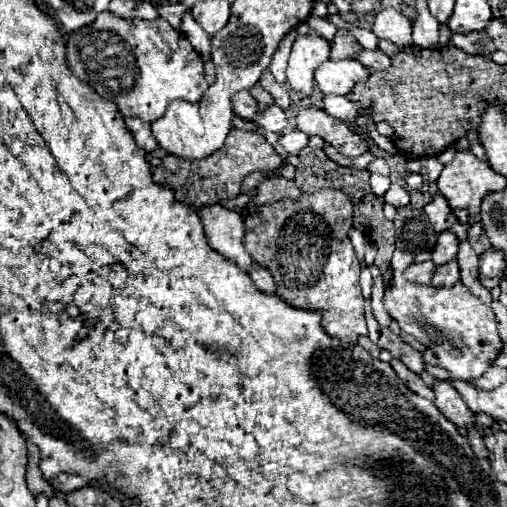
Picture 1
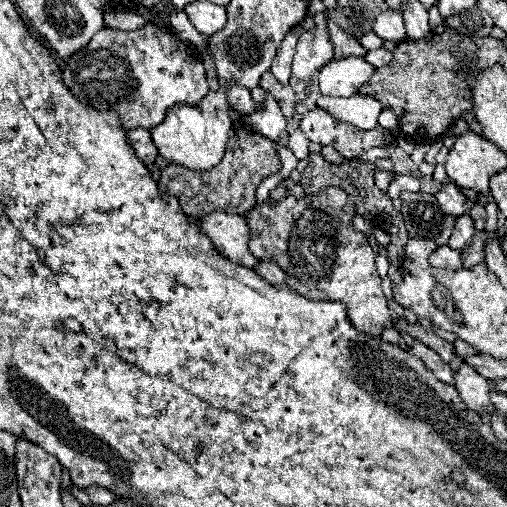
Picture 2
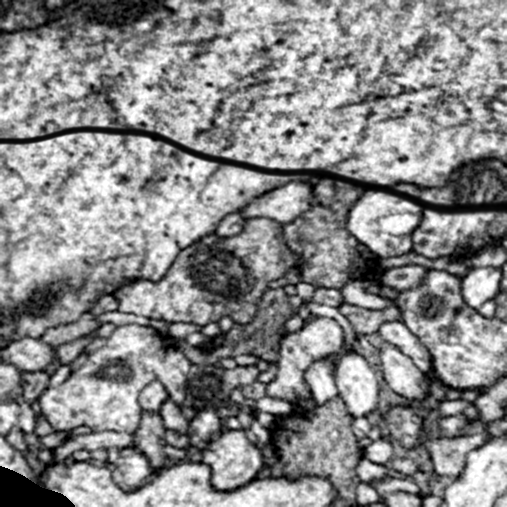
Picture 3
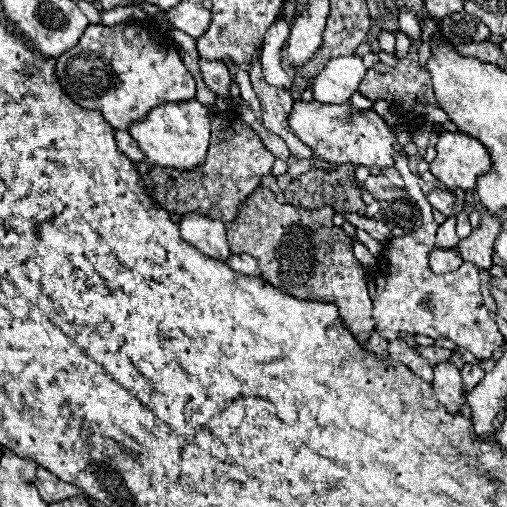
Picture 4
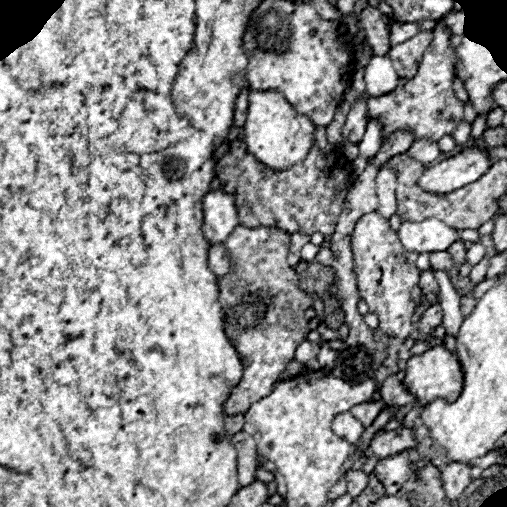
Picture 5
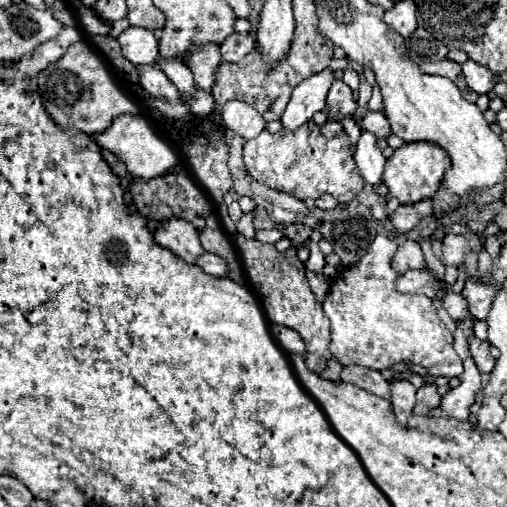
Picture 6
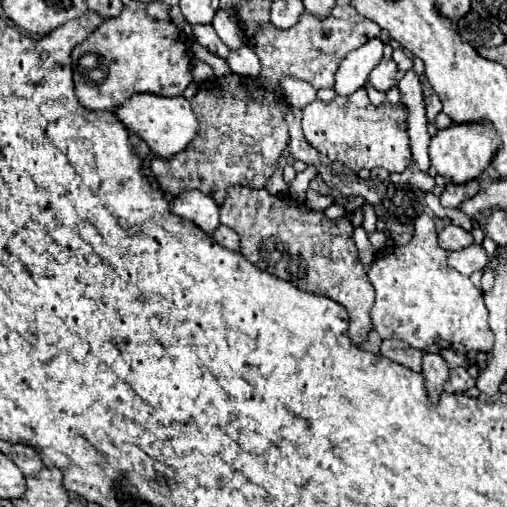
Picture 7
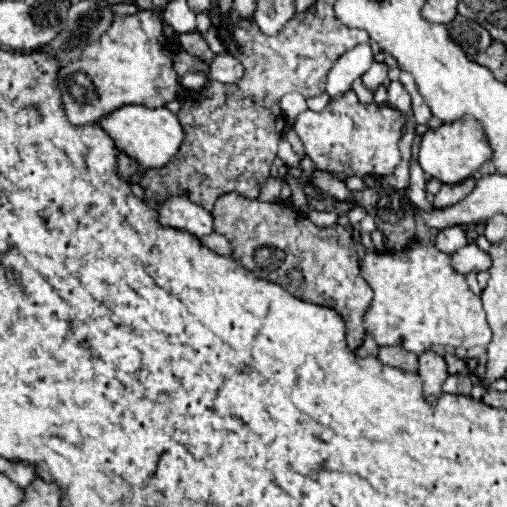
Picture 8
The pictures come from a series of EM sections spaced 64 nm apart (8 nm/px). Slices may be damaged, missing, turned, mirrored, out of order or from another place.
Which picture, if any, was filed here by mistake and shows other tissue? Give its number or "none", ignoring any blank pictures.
none

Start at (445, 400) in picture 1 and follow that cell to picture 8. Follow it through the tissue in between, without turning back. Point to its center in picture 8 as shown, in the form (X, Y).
(433, 369)

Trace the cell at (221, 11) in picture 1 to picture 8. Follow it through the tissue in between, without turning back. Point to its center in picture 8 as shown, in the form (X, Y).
(178, 14)

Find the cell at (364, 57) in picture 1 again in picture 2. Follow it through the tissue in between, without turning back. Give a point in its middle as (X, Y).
(379, 58)

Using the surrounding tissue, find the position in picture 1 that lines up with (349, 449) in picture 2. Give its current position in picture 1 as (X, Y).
(301, 452)

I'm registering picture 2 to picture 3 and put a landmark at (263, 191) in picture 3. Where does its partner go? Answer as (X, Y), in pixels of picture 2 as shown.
(220, 256)

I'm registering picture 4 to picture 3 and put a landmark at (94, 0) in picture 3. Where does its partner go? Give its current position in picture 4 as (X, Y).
(105, 498)

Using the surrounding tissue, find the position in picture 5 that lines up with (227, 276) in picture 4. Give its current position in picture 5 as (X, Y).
(200, 264)

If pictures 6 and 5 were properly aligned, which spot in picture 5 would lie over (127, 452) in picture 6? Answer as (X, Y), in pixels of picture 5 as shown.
(23, 298)

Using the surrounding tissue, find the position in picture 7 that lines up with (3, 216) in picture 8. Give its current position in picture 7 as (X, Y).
(8, 199)

